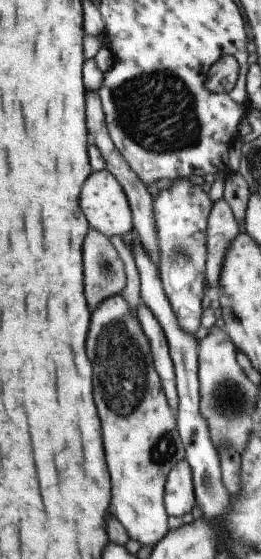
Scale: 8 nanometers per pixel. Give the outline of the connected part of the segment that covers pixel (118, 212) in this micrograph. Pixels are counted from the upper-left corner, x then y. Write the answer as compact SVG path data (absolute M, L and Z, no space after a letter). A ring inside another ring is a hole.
M104 170L90 172L82 189L78 205L90 228L104 237L131 232L131 211L123 189L115 177Z

